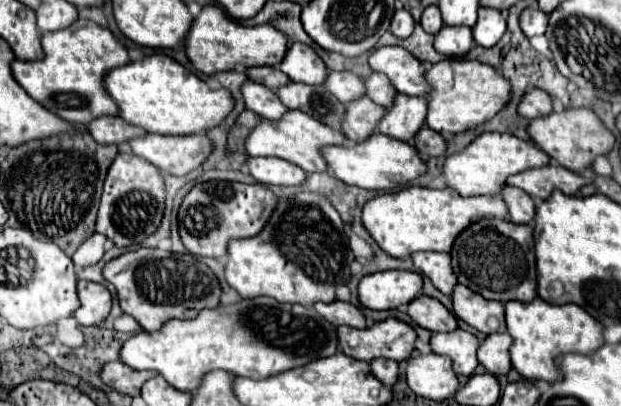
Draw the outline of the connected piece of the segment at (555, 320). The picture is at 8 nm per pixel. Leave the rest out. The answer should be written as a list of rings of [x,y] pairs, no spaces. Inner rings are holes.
[[[539,296],[531,302],[507,302],[505,304],[505,322],[507,322],[507,334],[513,338],[513,344],[509,348],[511,364],[513,368],[527,380],[545,380],[555,382],[561,378],[555,356],[565,352],[577,352],[577,354],[593,354],[603,344],[603,326],[589,316],[581,306],[577,304],[549,304],[541,300]]]

